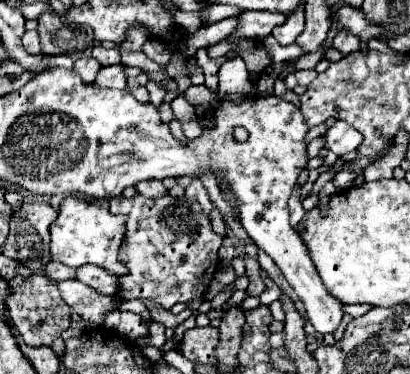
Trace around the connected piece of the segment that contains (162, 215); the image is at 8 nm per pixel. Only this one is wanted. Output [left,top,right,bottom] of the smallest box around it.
[112,194,224,310]

